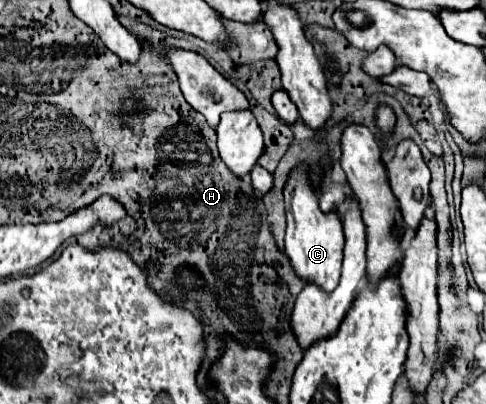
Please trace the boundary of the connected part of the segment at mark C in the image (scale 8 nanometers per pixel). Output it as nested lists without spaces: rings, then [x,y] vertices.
[[[305,166],[297,168],[297,170],[289,176],[289,182],[287,182],[283,194],[285,194],[285,212],[287,212],[285,254],[289,256],[293,270],[295,270],[297,276],[303,278],[305,282],[315,282],[315,284],[319,284],[325,292],[333,292],[335,286],[339,284],[339,272],[341,272],[341,262],[343,262],[343,244],[345,244],[341,218],[339,218],[335,212],[325,214],[325,212],[319,210],[319,192],[311,188]]]

